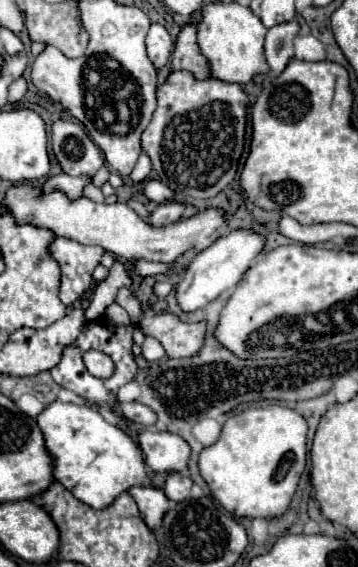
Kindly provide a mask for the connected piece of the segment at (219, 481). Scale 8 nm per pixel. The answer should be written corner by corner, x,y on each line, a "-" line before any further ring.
284,406
250,408
226,420
216,444
200,452
200,474
212,496
238,518
280,518
306,468
306,420

